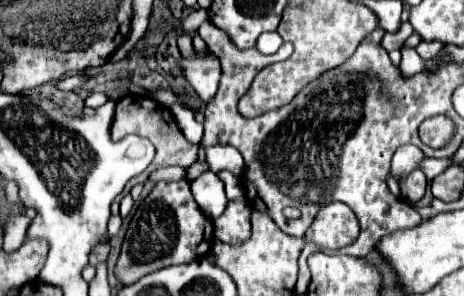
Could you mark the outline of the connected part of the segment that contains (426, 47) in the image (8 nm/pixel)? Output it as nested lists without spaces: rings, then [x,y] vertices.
[[[419,42],[417,46],[417,54],[423,58],[423,60],[431,60],[437,56],[437,52],[443,48],[443,44],[437,44],[437,42]]]

